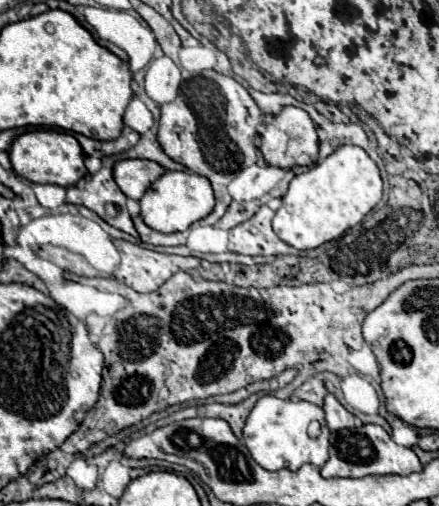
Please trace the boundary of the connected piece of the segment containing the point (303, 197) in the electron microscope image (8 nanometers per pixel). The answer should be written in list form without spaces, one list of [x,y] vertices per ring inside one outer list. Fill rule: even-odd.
[[[342,145],[332,155],[328,155],[322,163],[310,167],[308,171],[296,175],[288,187],[288,193],[282,197],[282,207],[276,211],[272,221],[276,235],[288,245],[306,251],[316,249],[336,237],[340,237],[346,229],[358,225],[366,213],[370,213],[376,203],[382,199],[382,177],[378,165],[370,159],[370,155],[356,145]]]

